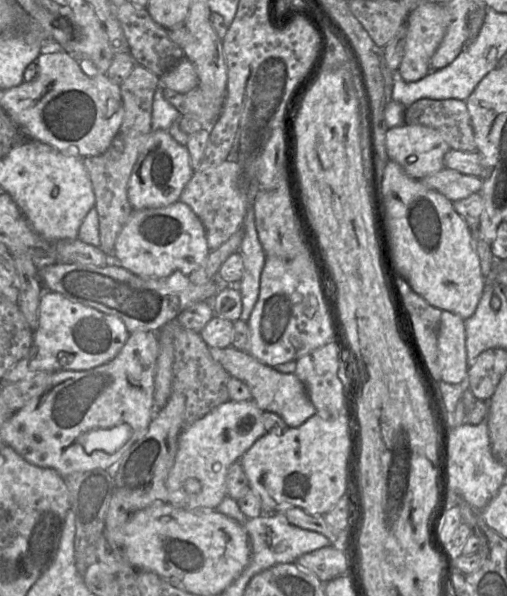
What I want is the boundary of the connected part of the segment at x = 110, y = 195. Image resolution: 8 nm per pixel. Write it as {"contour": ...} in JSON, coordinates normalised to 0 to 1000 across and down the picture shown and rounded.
{"contour":[[[266,109],[237,143],[245,196],[233,223],[203,258],[164,265],[187,326],[187,349],[195,367],[195,416],[213,430],[223,430],[229,401],[260,357],[262,349],[250,324],[252,307],[276,252],[300,223],[300,174],[314,141],[316,129],[276,109]]]}

